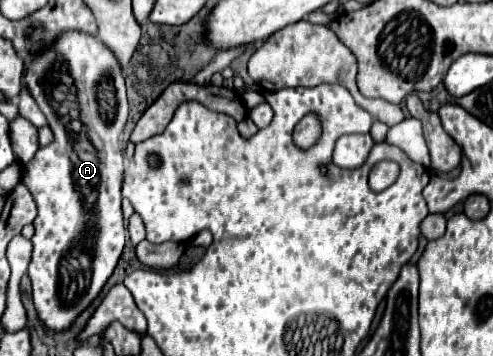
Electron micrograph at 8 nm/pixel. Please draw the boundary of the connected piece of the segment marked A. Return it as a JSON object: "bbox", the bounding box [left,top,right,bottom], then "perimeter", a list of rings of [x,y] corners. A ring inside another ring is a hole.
{"bbox":[23,34,129,332],"perimeter":[[[65,34],[59,40],[61,42],[55,42],[51,52],[39,54],[39,58],[29,64],[29,72],[25,76],[27,88],[49,122],[53,142],[49,146],[41,146],[35,158],[23,166],[23,182],[39,208],[33,222],[33,256],[29,264],[33,304],[43,324],[55,332],[69,330],[79,314],[91,306],[121,258],[125,246],[125,222],[121,214],[123,152],[119,146],[119,134],[129,114],[125,78],[119,64],[115,58],[111,58],[111,52],[101,44],[101,40],[91,38],[89,34]],[[69,122],[83,122],[81,128],[85,128],[87,142],[79,144],[81,138],[71,128],[75,124]]]}

